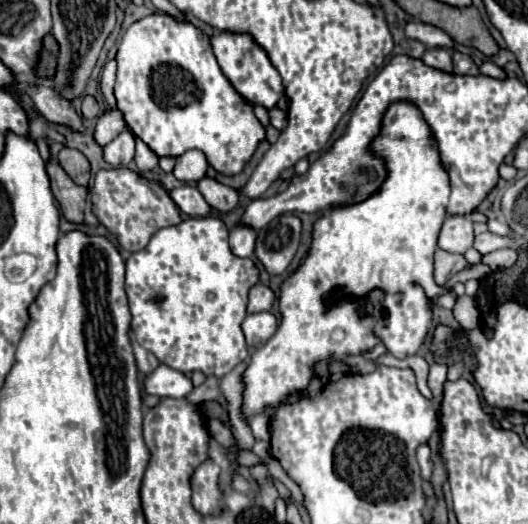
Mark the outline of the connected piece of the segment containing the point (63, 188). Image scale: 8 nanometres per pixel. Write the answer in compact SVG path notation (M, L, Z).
M51 157L47 163L47 173L51 179L51 191L61 205L61 211L67 221L83 223L83 207L87 199L87 187L79 187L65 173L65 169Z

